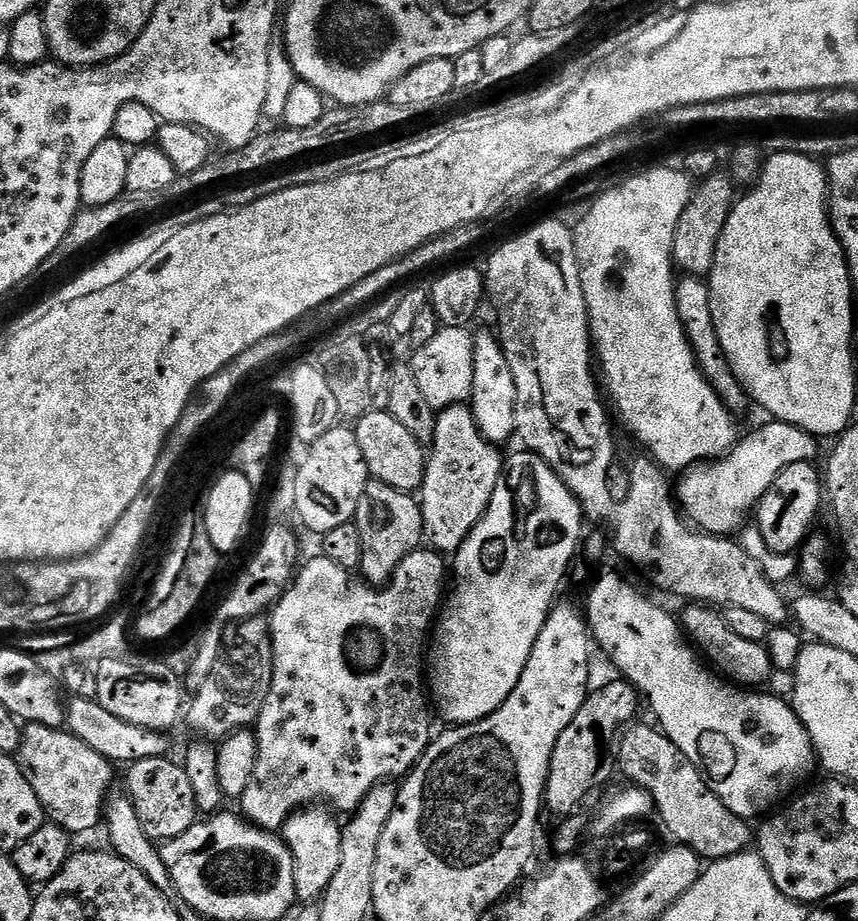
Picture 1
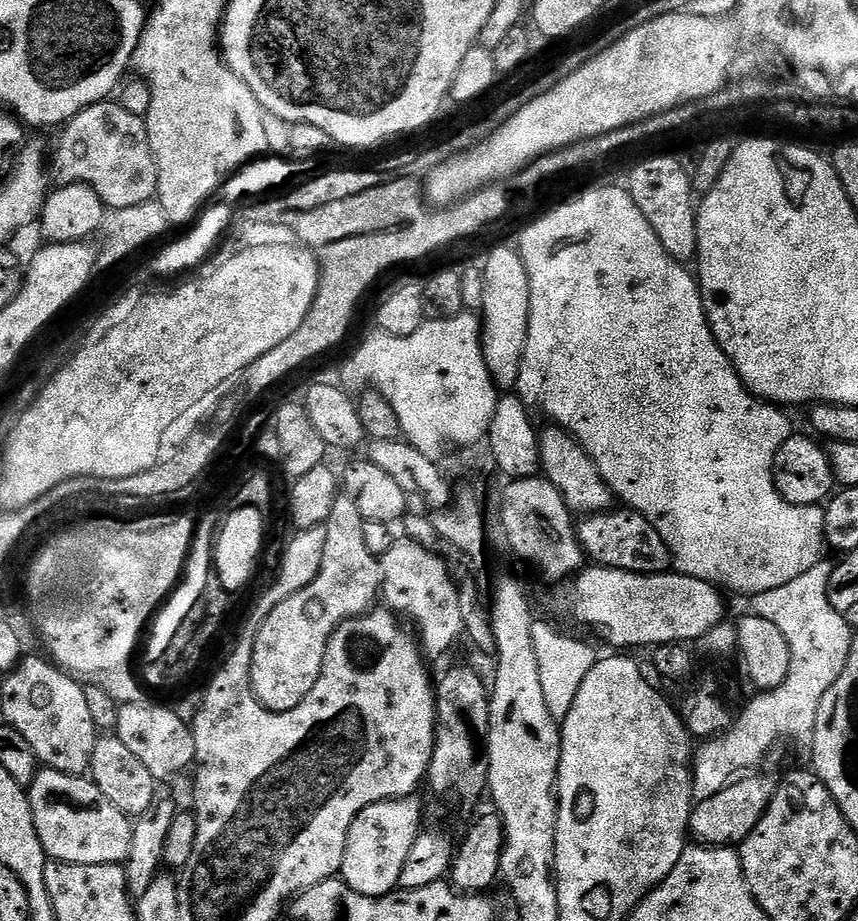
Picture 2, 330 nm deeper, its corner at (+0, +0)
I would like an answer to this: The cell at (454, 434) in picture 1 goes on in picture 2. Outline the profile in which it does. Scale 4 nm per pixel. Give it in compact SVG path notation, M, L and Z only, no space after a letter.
M393 539L390 550L379 557L382 600L397 617L412 620L411 627L425 657L444 656L464 632L453 569L450 564L448 568L443 555L436 555L412 539L401 539Z

